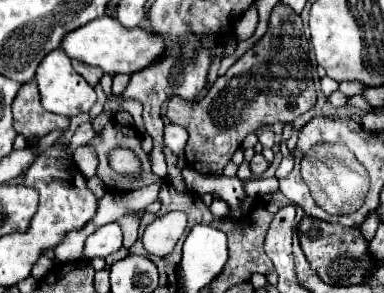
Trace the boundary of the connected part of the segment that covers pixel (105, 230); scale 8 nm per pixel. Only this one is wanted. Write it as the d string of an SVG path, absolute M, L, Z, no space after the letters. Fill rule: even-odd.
M110 222L100 226L94 234L86 240L86 260L92 260L94 256L106 258L112 252L118 252L122 248L122 228L118 222Z

